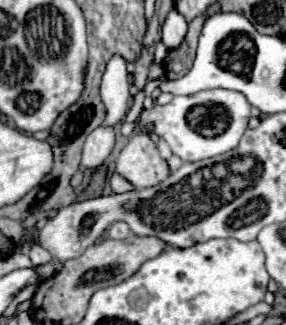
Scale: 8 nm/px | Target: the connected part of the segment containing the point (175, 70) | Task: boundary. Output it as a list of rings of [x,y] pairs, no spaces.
[[[197,16],[189,24],[189,32],[187,32],[183,44],[179,48],[175,48],[175,50],[169,50],[169,54],[165,58],[165,68],[169,70],[167,72],[169,78],[179,78],[191,68],[193,58],[195,58],[195,50],[197,50],[197,38],[199,38],[201,26],[203,26],[203,16]]]

